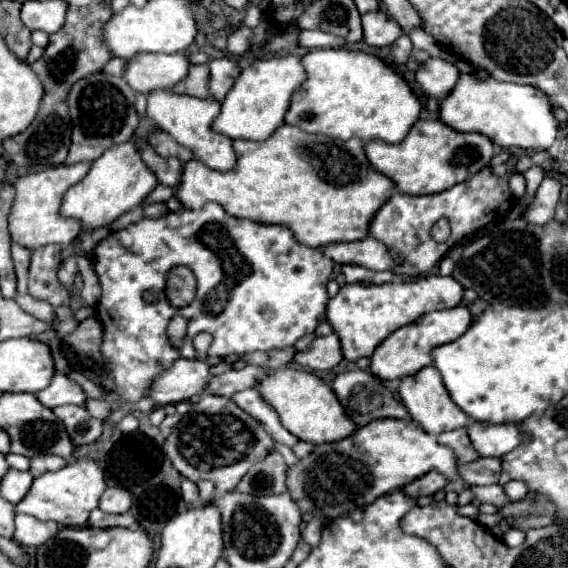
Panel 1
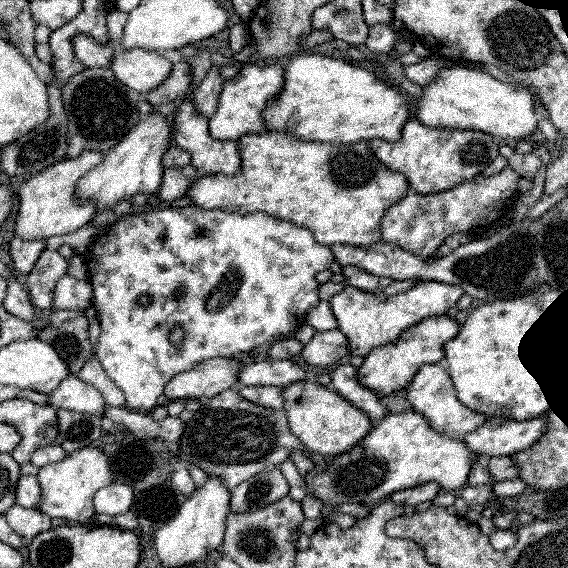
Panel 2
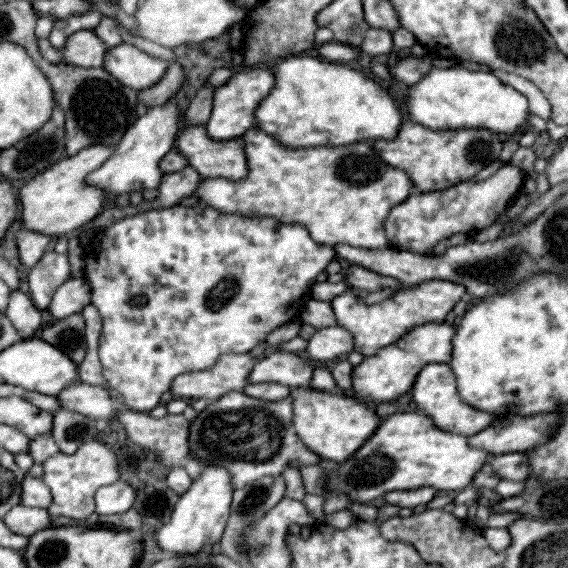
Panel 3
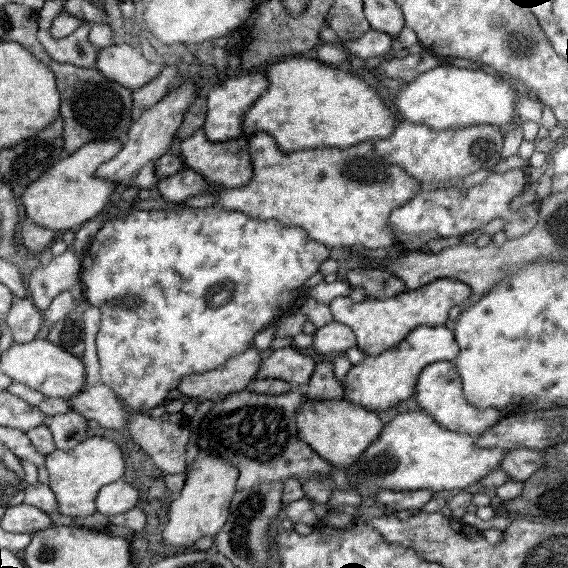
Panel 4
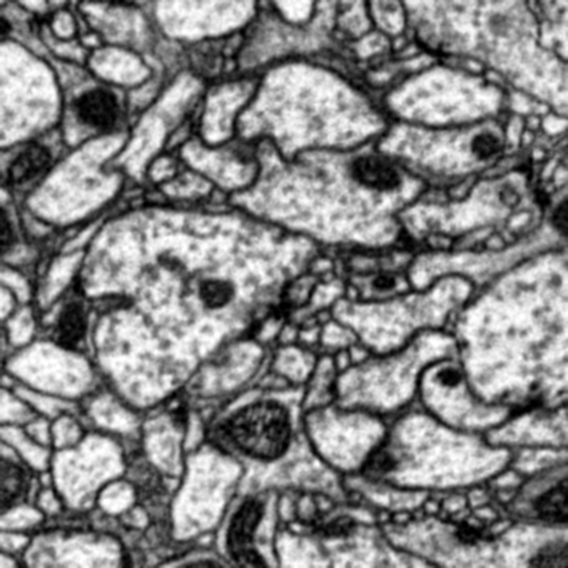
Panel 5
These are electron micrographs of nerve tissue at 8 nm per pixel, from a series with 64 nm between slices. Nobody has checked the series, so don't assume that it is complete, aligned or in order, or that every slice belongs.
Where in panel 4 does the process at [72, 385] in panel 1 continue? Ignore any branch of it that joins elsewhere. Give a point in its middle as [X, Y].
[98, 403]

